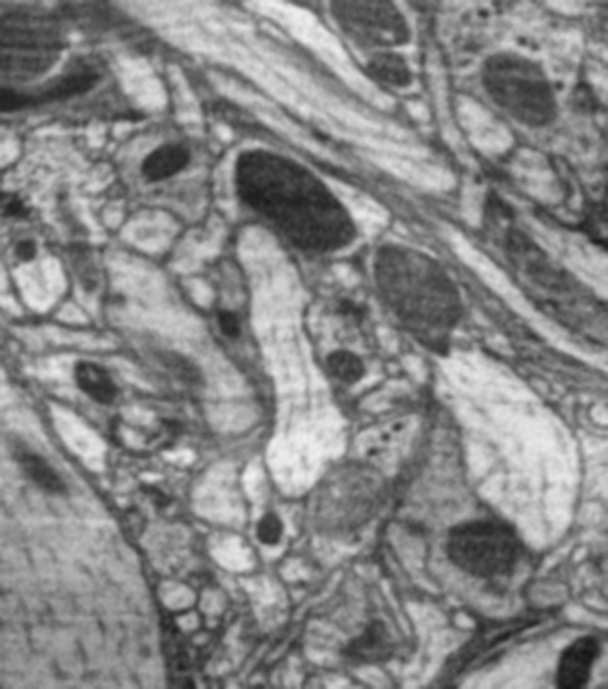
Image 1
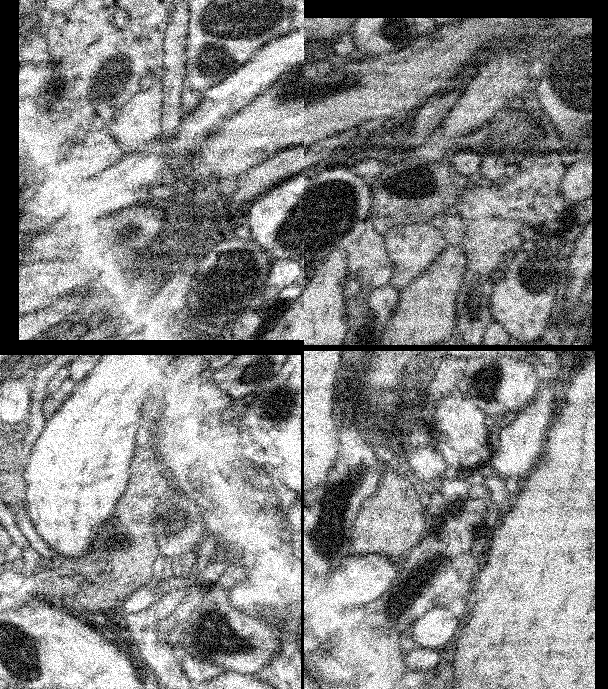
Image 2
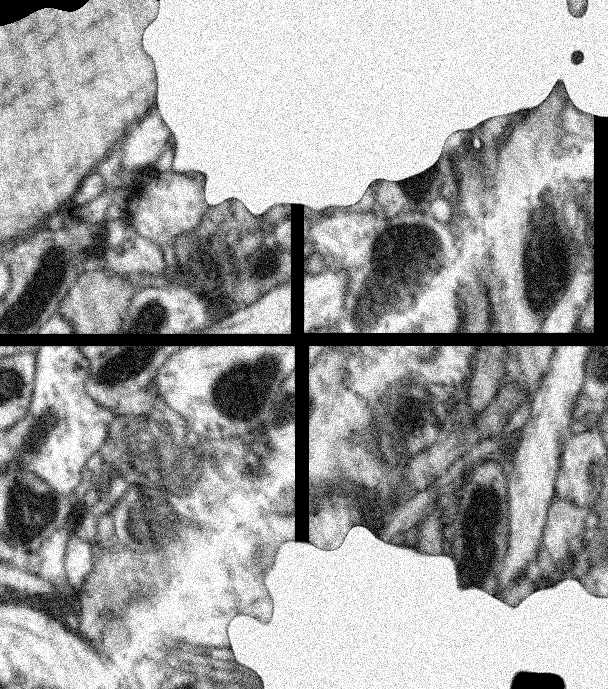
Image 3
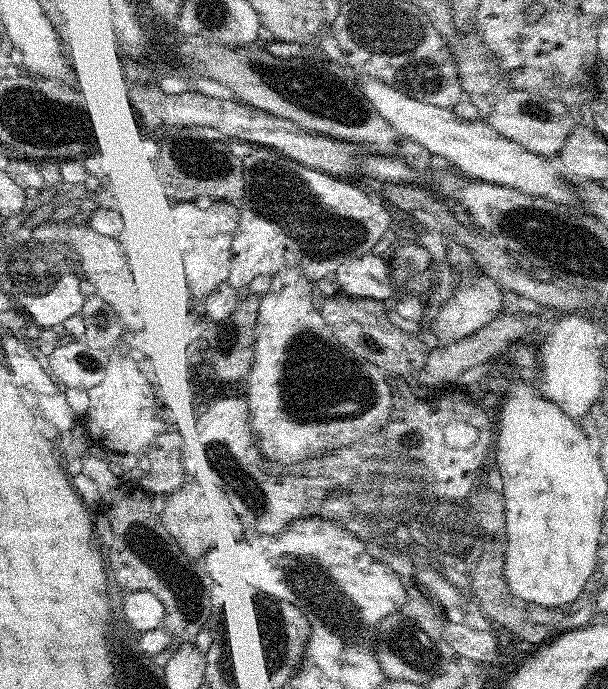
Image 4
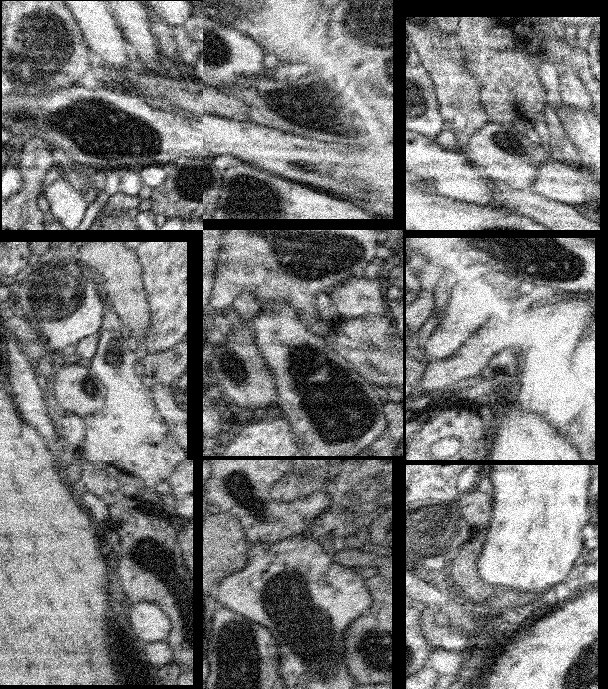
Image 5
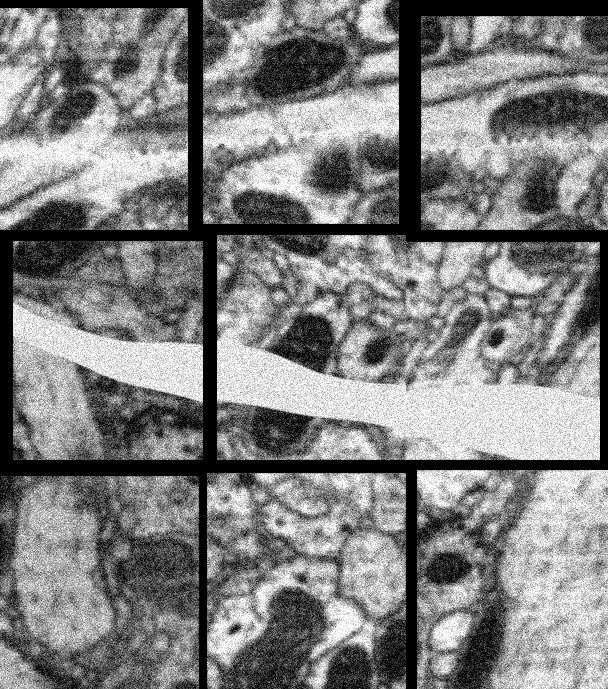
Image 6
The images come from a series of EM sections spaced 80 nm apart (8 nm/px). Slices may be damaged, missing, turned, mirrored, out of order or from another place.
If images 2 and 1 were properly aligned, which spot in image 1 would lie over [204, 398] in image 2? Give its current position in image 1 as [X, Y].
[396, 388]

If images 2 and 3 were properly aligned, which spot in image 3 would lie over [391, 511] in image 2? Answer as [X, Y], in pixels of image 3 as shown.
[112, 296]

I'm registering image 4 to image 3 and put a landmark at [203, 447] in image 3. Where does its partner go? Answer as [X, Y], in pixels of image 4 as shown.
[395, 445]

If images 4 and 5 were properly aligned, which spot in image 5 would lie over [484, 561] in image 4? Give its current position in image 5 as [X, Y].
[462, 553]

